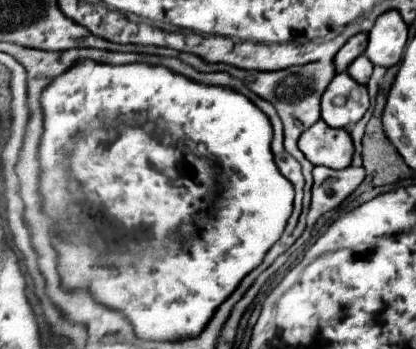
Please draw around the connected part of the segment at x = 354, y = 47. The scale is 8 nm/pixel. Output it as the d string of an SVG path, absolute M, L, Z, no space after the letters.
M355 34L353 38L347 40L347 44L335 54L333 64L335 64L335 72L345 72L349 68L349 62L353 62L353 58L361 56L367 48L367 34Z

